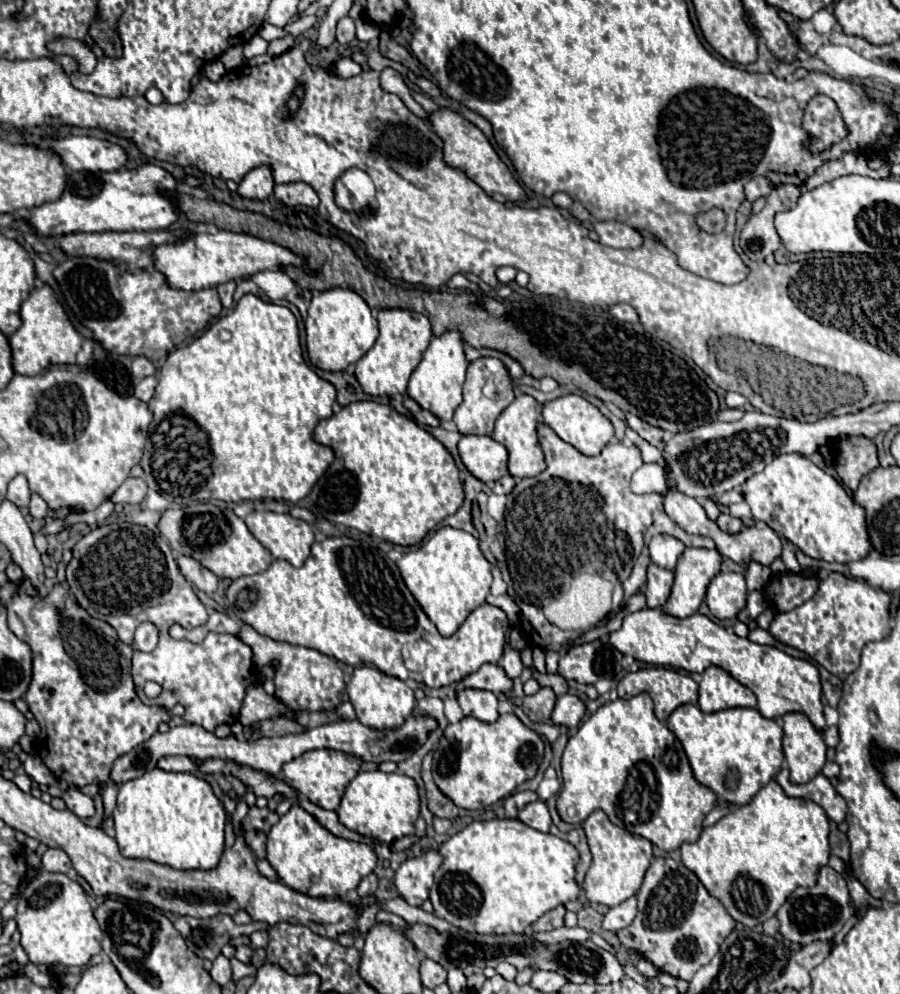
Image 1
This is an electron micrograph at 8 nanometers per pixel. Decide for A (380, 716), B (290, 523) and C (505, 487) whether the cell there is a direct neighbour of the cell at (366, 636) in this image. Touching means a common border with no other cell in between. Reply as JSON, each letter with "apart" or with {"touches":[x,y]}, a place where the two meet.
{"A":{"touches":[382,672]},"B":{"touches":[294,565]},"C":"apart"}

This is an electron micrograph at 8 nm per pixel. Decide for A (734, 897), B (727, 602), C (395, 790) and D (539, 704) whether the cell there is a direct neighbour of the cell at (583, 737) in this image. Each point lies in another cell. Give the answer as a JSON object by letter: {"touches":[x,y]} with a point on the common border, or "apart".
{"A":{"touches":[692,841]},"B":"apart","C":"apart","D":"apart"}

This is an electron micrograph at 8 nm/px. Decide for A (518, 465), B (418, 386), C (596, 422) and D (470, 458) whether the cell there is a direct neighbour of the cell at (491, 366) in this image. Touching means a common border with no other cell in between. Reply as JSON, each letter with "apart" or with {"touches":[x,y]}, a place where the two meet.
{"A":{"touches":[500,413]},"B":{"touches":[462,392]},"C":"apart","D":{"touches":[478,434]}}

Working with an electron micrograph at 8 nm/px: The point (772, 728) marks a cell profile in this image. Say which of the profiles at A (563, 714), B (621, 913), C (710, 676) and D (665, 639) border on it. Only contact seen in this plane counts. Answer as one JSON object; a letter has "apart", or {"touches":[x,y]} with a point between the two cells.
{"A":"apart","B":"apart","C":{"touches":[724,709]},"D":{"touches":[766,717]}}

